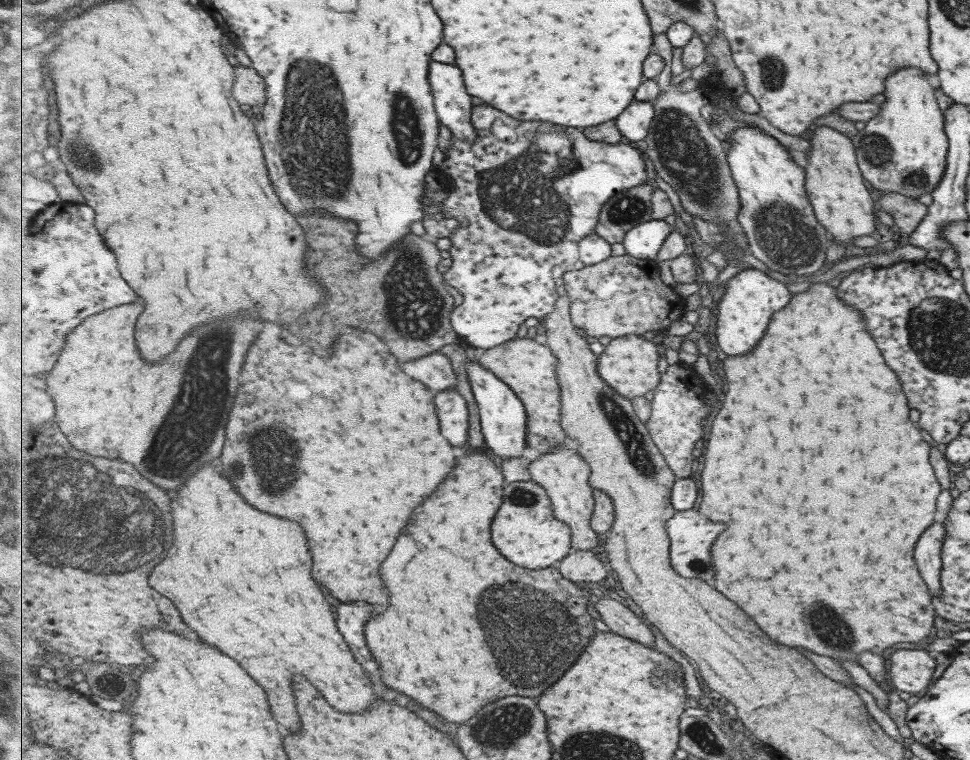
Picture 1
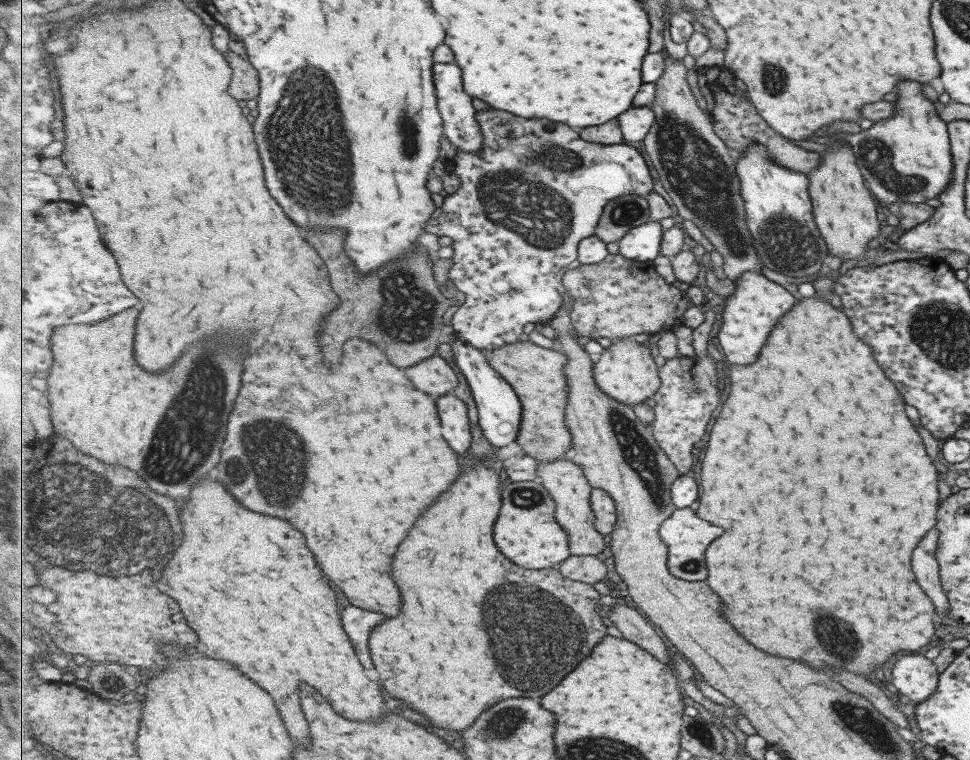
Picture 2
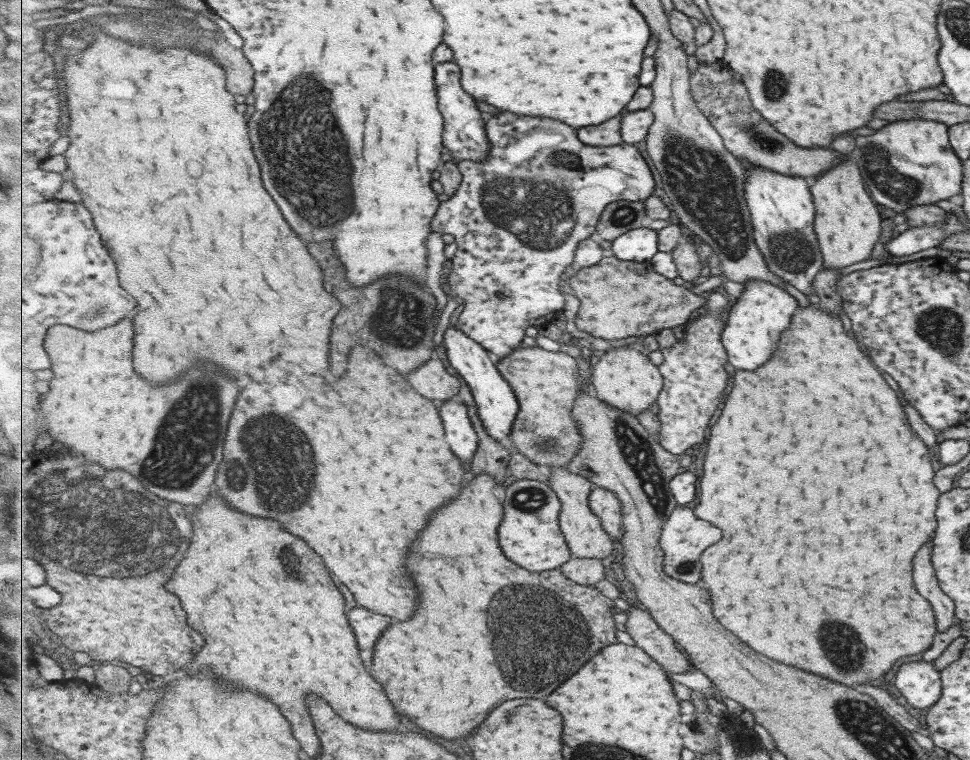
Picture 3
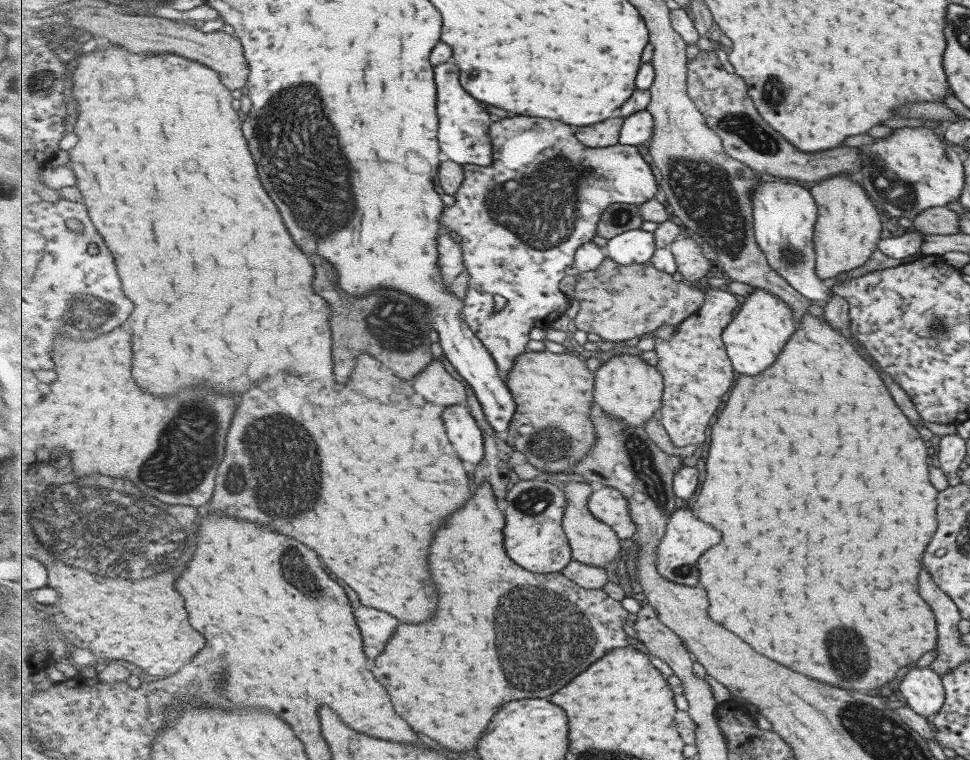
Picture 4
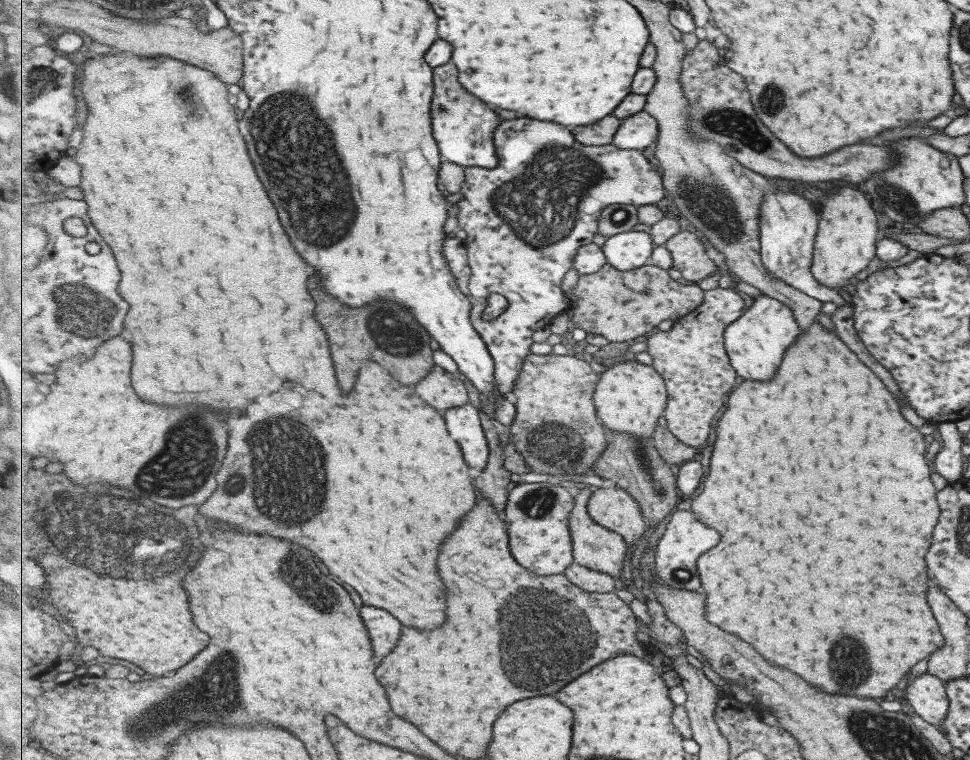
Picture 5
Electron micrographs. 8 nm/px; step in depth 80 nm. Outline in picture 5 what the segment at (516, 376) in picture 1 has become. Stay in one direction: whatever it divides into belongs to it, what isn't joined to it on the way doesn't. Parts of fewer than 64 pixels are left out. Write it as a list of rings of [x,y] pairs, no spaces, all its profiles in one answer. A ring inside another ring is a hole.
[[[529,354],[523,364],[518,382],[514,384],[517,397],[518,415],[510,425],[510,440],[523,456],[529,472],[548,474],[546,482],[563,484],[553,476],[555,474],[590,474],[595,470],[594,464],[609,444],[607,428],[598,417],[598,409],[594,404],[594,394],[601,376],[591,368],[586,359],[580,360],[574,355]]]

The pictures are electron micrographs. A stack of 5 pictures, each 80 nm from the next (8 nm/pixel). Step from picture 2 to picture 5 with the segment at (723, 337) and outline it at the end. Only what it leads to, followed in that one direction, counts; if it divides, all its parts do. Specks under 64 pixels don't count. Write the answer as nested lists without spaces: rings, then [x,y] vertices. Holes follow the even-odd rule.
[[[762,294],[753,299],[751,308],[741,318],[726,328],[726,350],[739,376],[745,380],[769,380],[775,376],[781,354],[799,338],[798,324],[793,317],[787,305]]]

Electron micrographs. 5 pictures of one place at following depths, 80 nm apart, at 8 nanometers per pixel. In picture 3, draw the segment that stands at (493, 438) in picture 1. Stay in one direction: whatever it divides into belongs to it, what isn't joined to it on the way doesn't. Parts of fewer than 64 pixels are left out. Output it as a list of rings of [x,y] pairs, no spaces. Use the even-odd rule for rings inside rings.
[[[457,324],[447,328],[443,344],[447,348],[451,366],[471,387],[480,419],[487,432],[495,439],[509,437],[521,406],[514,388],[499,371],[496,359],[478,341],[472,340],[466,332],[458,328]]]

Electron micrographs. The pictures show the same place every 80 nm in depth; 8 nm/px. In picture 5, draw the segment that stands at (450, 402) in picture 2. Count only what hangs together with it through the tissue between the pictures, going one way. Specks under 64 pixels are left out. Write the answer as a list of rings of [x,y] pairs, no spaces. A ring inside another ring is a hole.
[[[471,403],[451,407],[445,411],[445,416],[451,436],[463,444],[467,464],[475,466],[475,472],[485,471],[490,460],[490,444],[478,408]]]

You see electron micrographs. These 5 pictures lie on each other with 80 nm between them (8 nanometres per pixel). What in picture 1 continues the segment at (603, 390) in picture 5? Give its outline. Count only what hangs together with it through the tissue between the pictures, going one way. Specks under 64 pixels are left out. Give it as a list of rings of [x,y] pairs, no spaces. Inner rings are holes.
[[[627,335],[611,340],[599,358],[599,372],[603,380],[623,398],[634,401],[635,398],[641,398],[647,392],[654,391],[662,382],[662,374],[659,372],[661,352],[655,341],[645,340],[643,336]]]

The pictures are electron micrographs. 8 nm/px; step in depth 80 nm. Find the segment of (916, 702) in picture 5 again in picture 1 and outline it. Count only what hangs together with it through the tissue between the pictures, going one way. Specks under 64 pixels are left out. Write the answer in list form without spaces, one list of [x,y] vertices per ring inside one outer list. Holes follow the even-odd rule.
[[[898,649],[891,653],[888,661],[887,674],[900,695],[914,696],[928,689],[935,668],[933,655],[924,650]]]

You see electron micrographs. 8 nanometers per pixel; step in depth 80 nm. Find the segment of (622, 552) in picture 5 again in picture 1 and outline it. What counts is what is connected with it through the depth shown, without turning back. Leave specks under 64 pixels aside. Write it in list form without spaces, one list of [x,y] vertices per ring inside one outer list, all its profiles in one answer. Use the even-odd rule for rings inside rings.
[[[570,442],[555,447],[546,455],[535,457],[531,461],[532,480],[543,485],[554,504],[554,515],[559,520],[570,524],[572,530],[573,551],[594,551],[599,547],[602,538],[594,529],[591,521],[594,516],[596,500],[594,488],[590,485],[591,465],[580,455]]]

